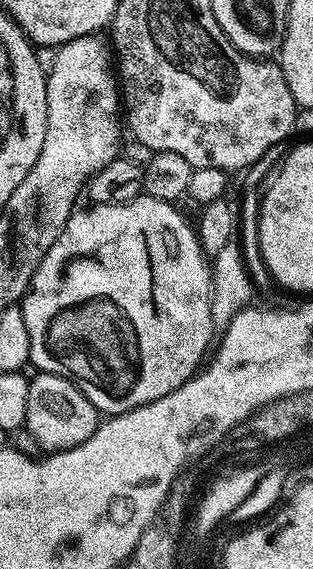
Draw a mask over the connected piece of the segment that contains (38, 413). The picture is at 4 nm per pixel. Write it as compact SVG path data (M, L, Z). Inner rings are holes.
M36 373L29 381L29 412L27 413L26 430L33 435L44 451L68 450L77 444L85 444L93 432L97 432L101 421L101 411L87 399L68 378L56 374Z

